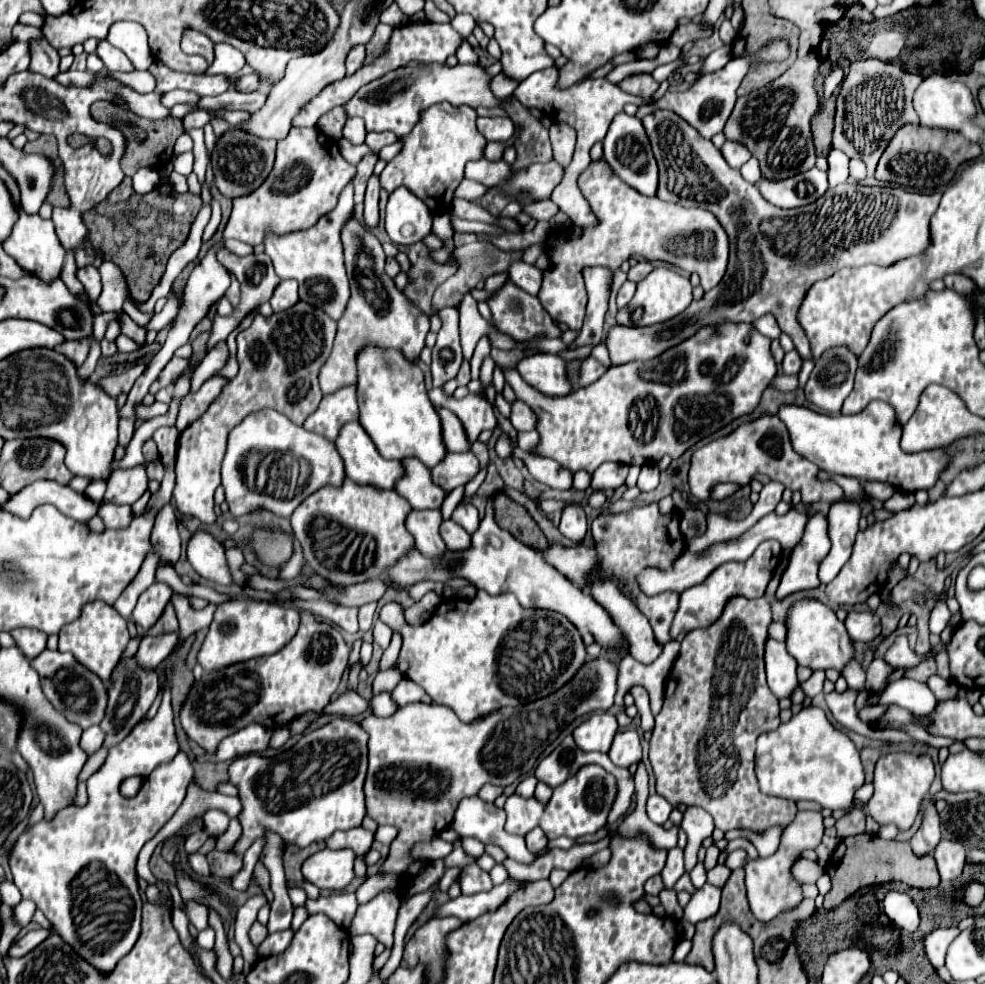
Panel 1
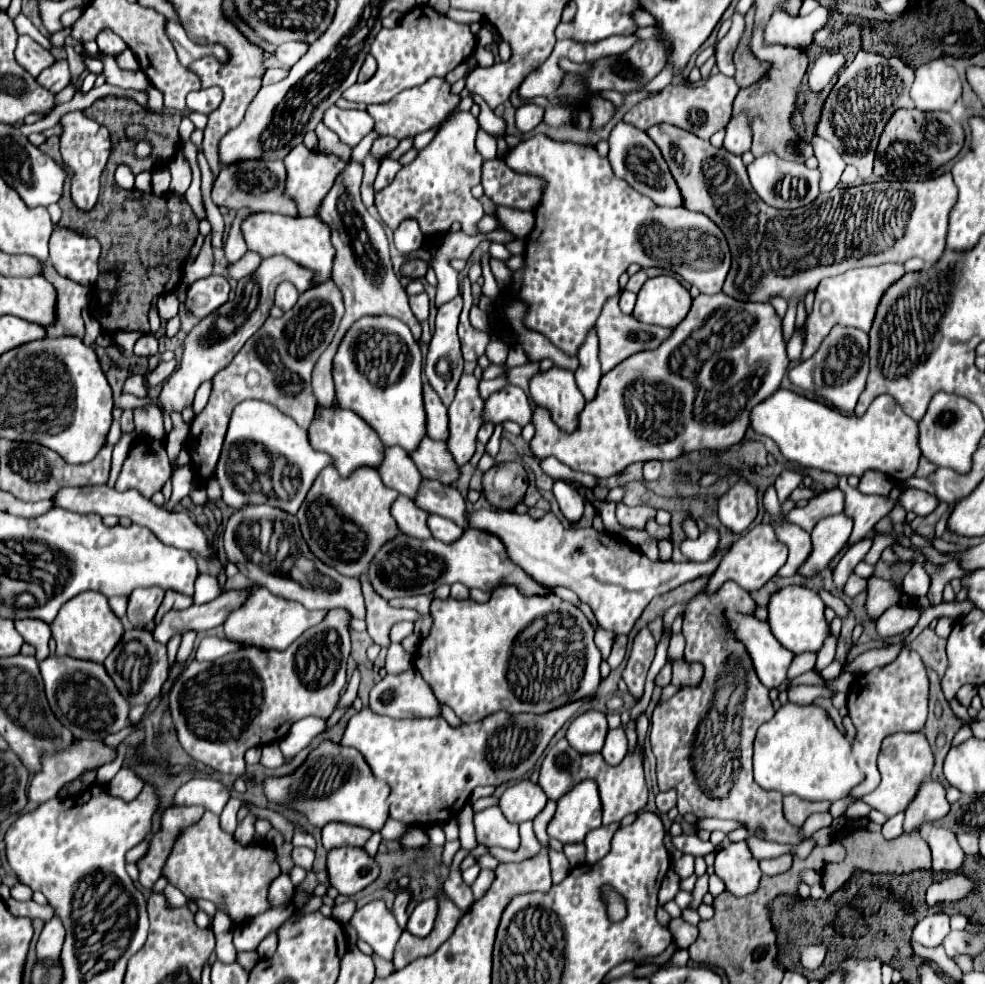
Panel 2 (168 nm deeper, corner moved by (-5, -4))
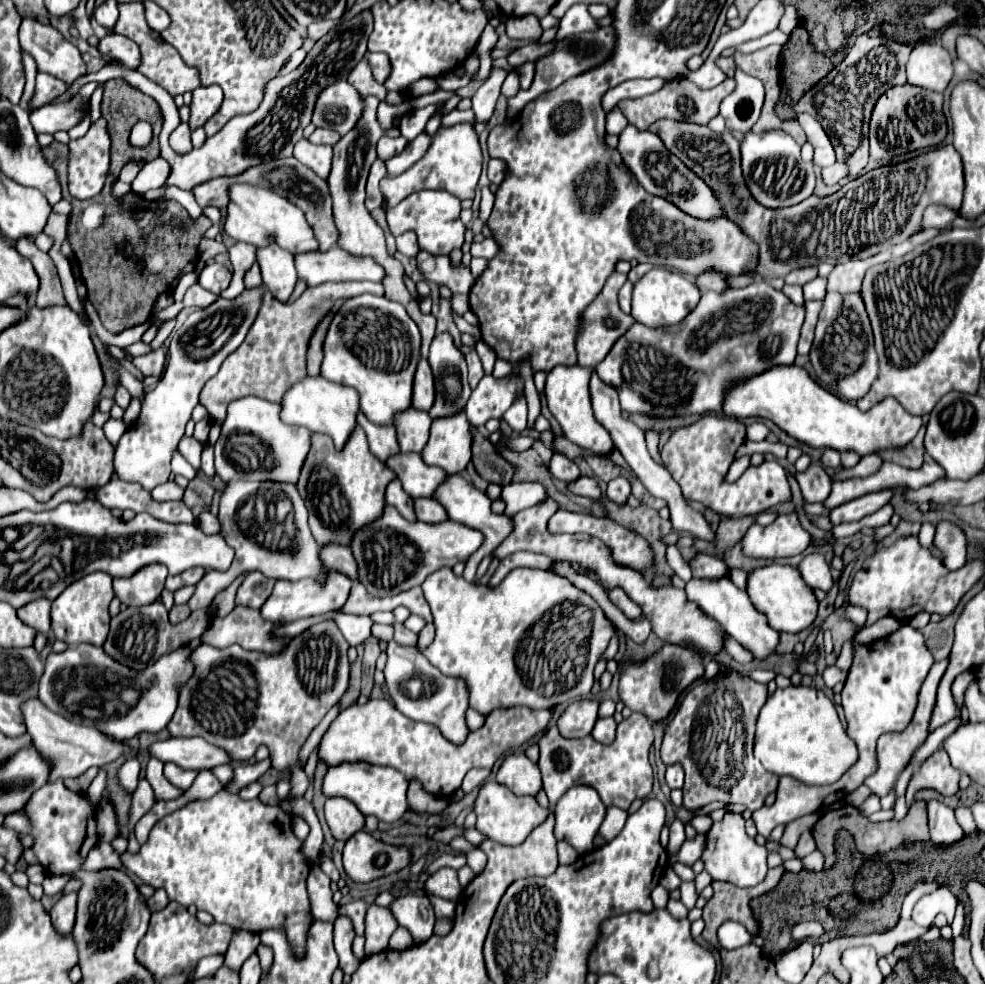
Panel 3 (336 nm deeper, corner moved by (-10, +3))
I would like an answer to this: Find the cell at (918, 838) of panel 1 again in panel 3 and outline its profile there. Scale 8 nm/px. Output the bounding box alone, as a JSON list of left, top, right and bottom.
[907,750,961,804]

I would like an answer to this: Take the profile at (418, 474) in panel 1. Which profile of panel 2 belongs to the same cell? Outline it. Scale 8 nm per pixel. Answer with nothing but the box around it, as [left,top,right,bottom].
[378,447,422,501]

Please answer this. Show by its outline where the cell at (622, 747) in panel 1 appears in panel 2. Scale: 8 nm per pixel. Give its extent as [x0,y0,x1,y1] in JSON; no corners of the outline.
[602,727,628,765]

